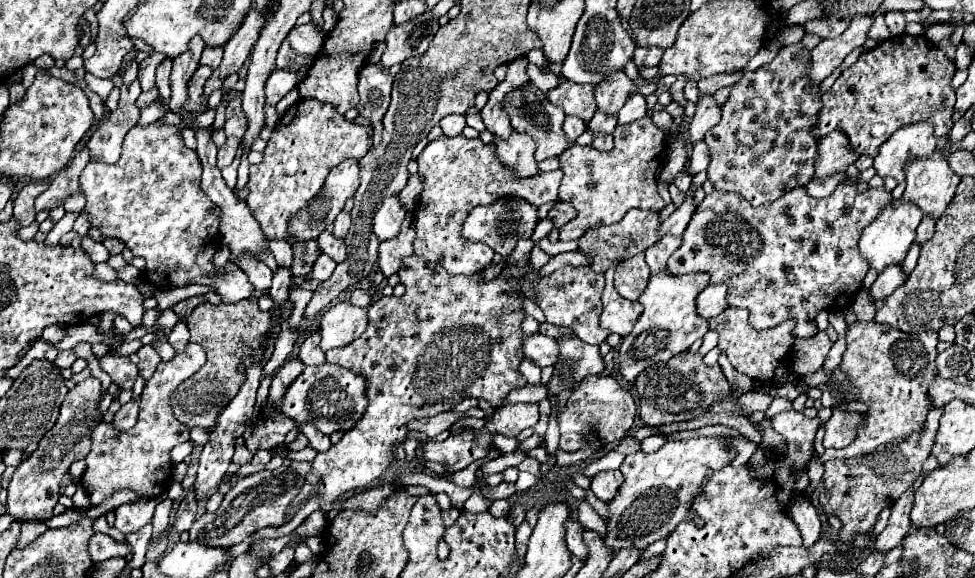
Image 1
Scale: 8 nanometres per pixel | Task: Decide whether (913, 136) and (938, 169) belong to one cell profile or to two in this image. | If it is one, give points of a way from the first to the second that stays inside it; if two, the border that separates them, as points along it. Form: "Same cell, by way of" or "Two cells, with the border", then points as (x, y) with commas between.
Two cells, with the border (905, 183), (904, 171), (907, 167), (907, 164), (911, 162), (912, 159), (927, 159), (929, 156), (932, 156), (936, 151), (938, 151)

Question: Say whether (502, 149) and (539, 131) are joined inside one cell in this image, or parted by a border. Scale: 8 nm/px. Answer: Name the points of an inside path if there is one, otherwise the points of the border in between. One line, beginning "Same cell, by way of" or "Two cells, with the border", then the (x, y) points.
Two cells, with the border (513, 131), (517, 131), (518, 133), (525, 133), (526, 135), (532, 137), (533, 142), (537, 145), (535, 158), (536, 161), (539, 162)

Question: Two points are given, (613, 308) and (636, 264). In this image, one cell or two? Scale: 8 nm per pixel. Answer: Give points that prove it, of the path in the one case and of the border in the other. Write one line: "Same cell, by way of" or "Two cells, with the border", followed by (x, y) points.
Two cells, with the border (620, 262), (618, 267), (616, 267), (616, 273), (614, 273), (614, 287), (622, 297), (638, 302)

